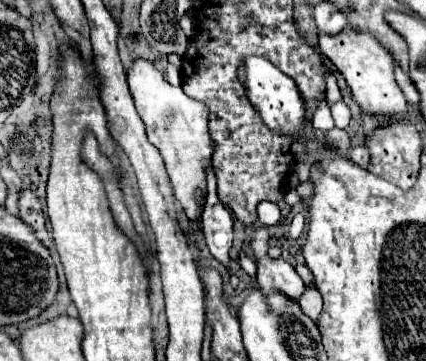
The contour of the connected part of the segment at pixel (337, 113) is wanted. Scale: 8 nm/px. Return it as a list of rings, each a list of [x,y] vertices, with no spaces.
[[[338,101],[336,105],[332,105],[332,117],[338,129],[346,129],[350,123],[350,109],[346,107],[344,101]]]

